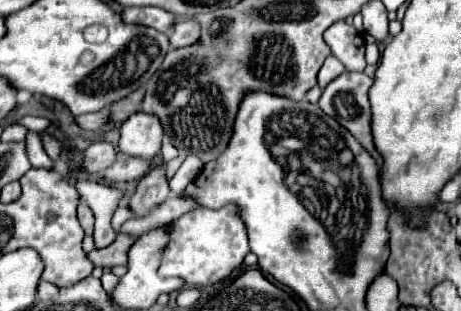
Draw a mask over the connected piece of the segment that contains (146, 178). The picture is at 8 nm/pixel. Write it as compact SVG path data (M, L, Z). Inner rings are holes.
M158 164L140 178L136 192L130 196L128 204L136 216L146 216L152 208L160 206L168 196L170 188L166 178L166 164Z

